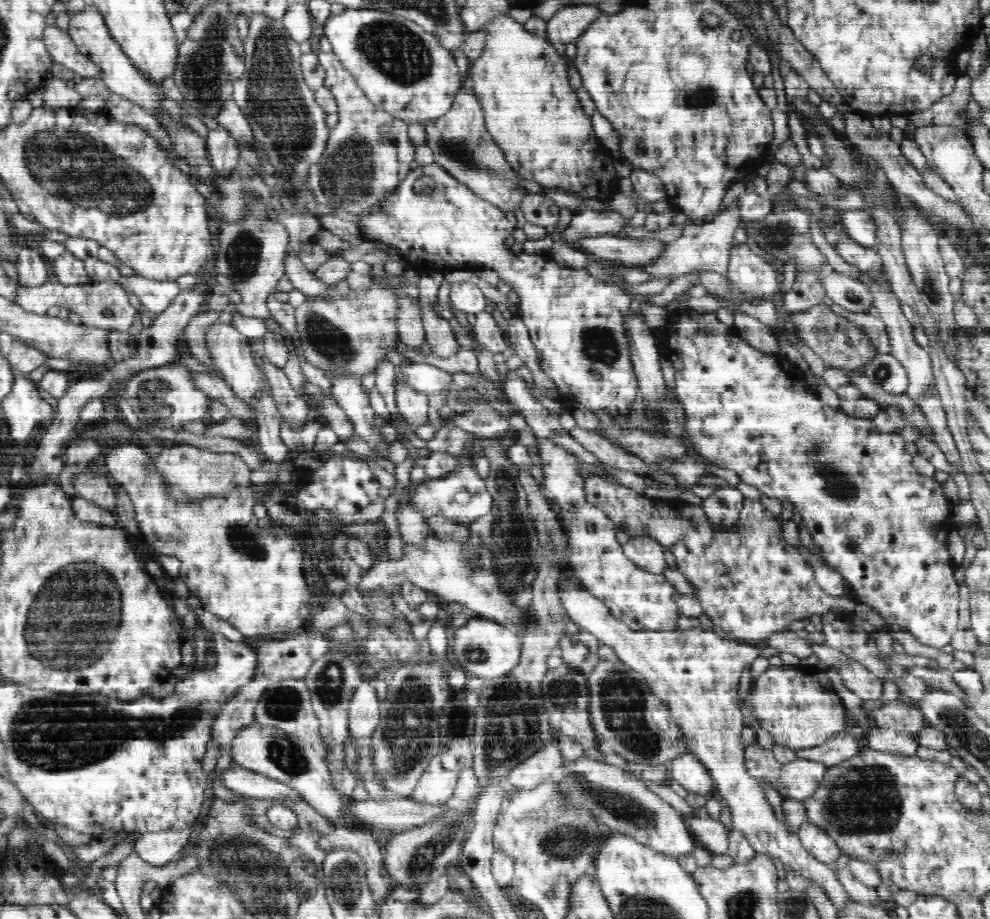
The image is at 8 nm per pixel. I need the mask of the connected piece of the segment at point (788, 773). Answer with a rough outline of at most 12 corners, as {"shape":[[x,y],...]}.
{"shape":[[805,758],[782,764],[779,794],[806,801],[828,766]]}

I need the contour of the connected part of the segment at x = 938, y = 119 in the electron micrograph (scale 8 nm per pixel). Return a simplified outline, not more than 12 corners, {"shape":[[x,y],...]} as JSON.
{"shape":[[961,74],[953,91],[909,117],[916,127],[964,129],[972,79]]}

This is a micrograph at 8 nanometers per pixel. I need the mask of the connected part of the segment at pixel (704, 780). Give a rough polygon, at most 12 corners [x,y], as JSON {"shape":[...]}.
{"shape":[[693,754],[668,763],[668,777],[688,793],[709,796],[714,784]]}

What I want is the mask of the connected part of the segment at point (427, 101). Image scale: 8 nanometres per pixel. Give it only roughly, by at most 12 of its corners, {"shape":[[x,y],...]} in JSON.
{"shape":[[346,8],[322,27],[368,99],[408,124],[463,88],[411,20]]}

